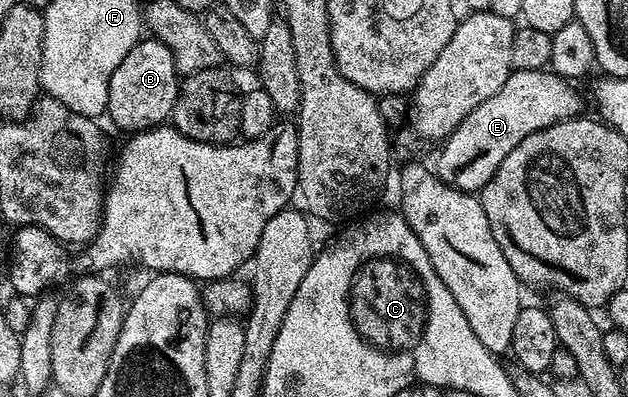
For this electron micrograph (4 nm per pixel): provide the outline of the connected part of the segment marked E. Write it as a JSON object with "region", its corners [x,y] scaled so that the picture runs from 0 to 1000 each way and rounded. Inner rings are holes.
{"region":[[[823,174],[815,179],[788,239],[774,249],[764,267],[760,267],[742,290],[732,315],[726,320],[704,358],[705,378],[699,398],[689,413],[689,433],[704,451],[710,466],[723,476],[732,476],[737,486],[761,489],[785,451],[791,421],[849,330],[861,330],[881,310],[903,305],[909,295],[924,292],[930,282],[928,254],[922,247],[917,217],[904,204],[901,194],[889,194],[887,186],[871,174]]]}

